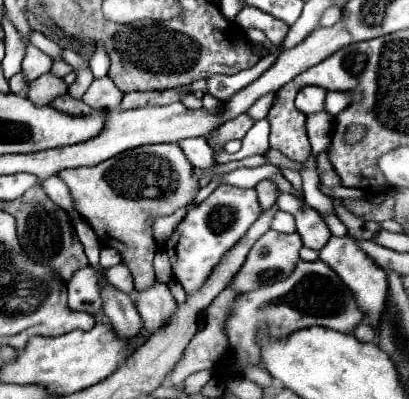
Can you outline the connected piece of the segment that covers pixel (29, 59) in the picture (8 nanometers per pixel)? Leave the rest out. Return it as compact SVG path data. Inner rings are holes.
M28 42L26 56L22 60L22 72L26 74L26 84L30 84L34 78L50 72L50 66L52 66L52 58Z

